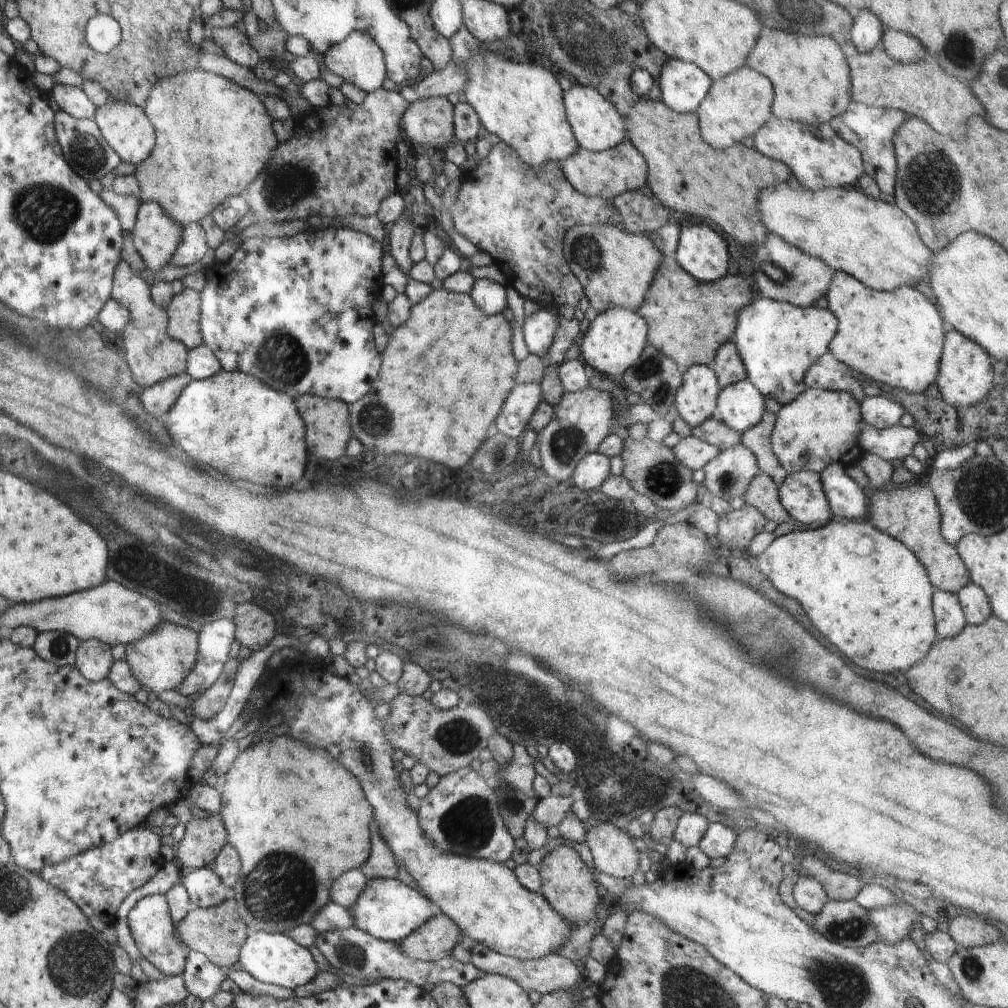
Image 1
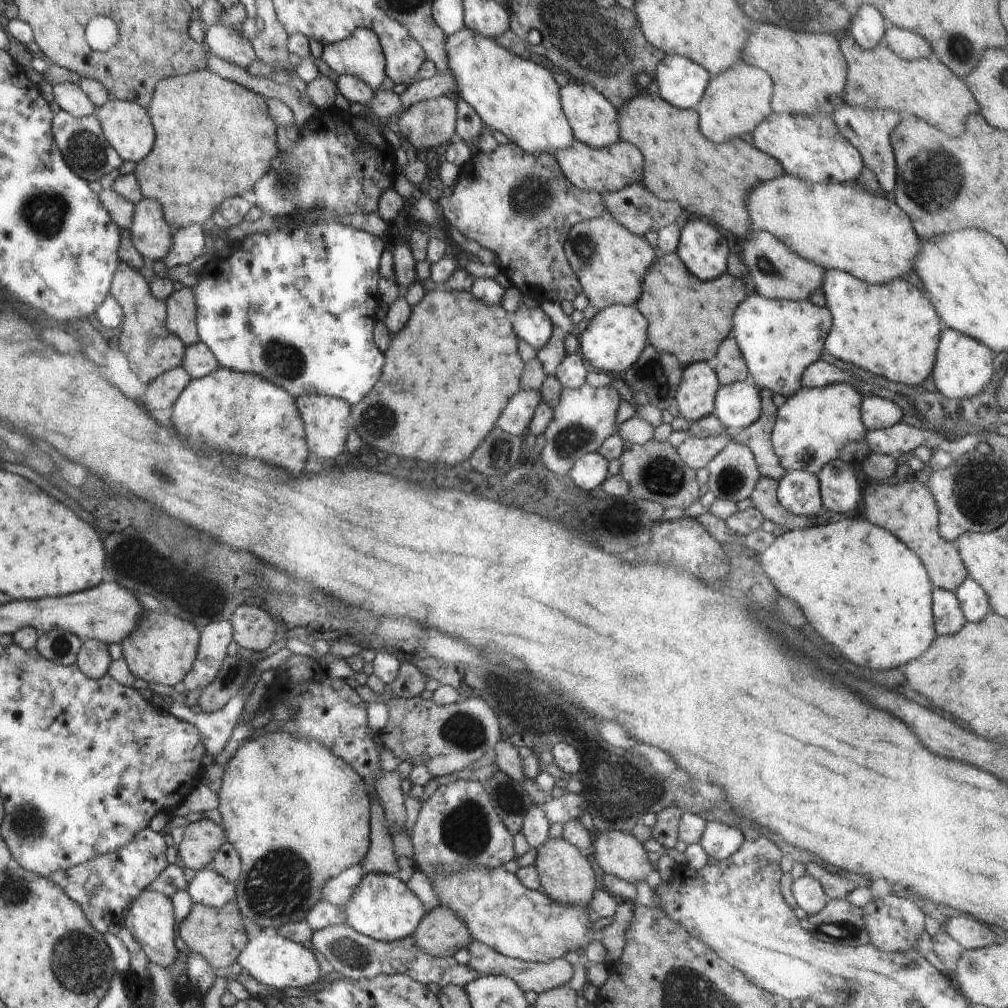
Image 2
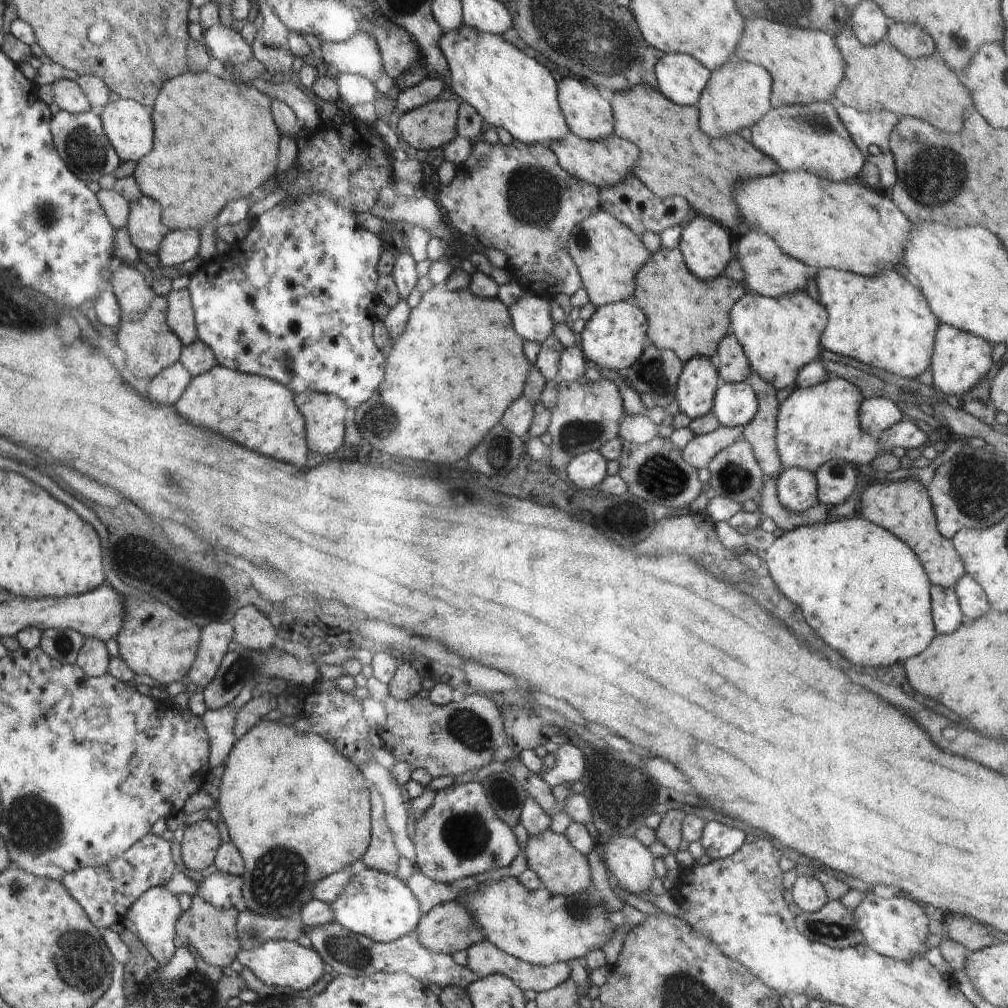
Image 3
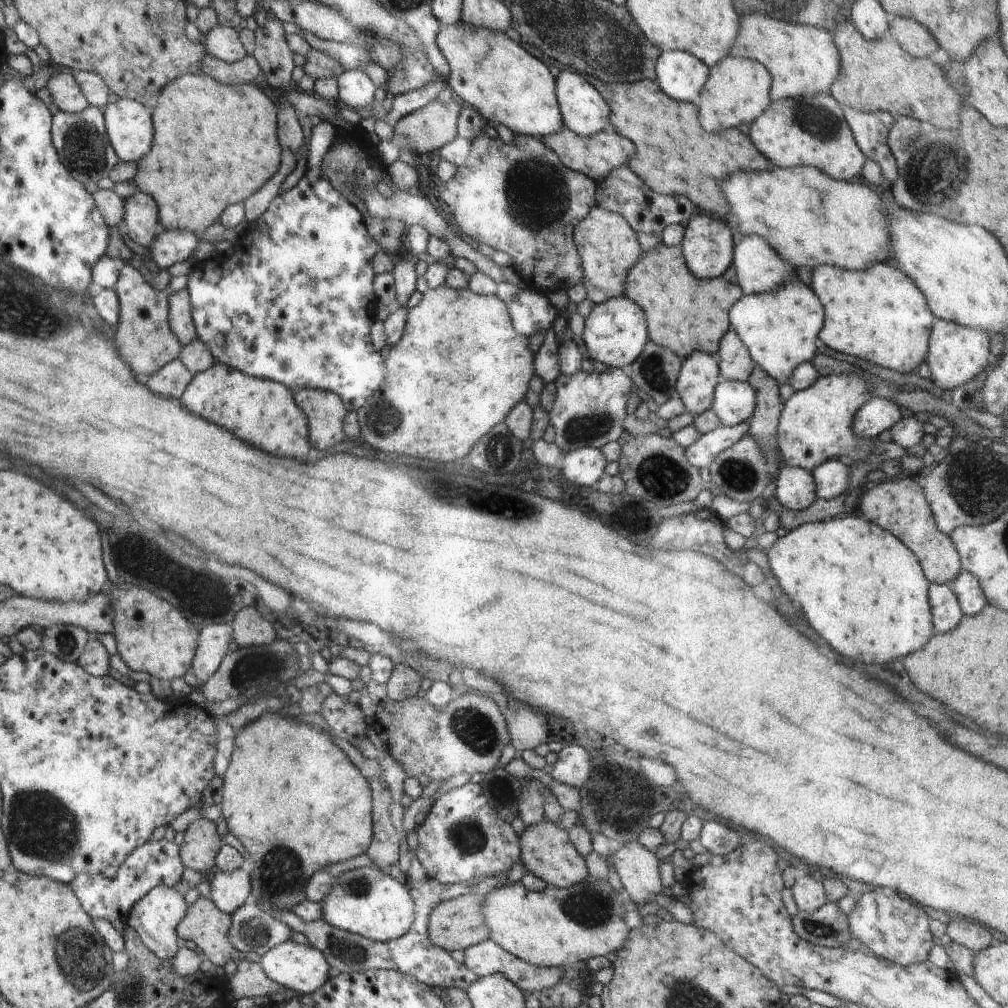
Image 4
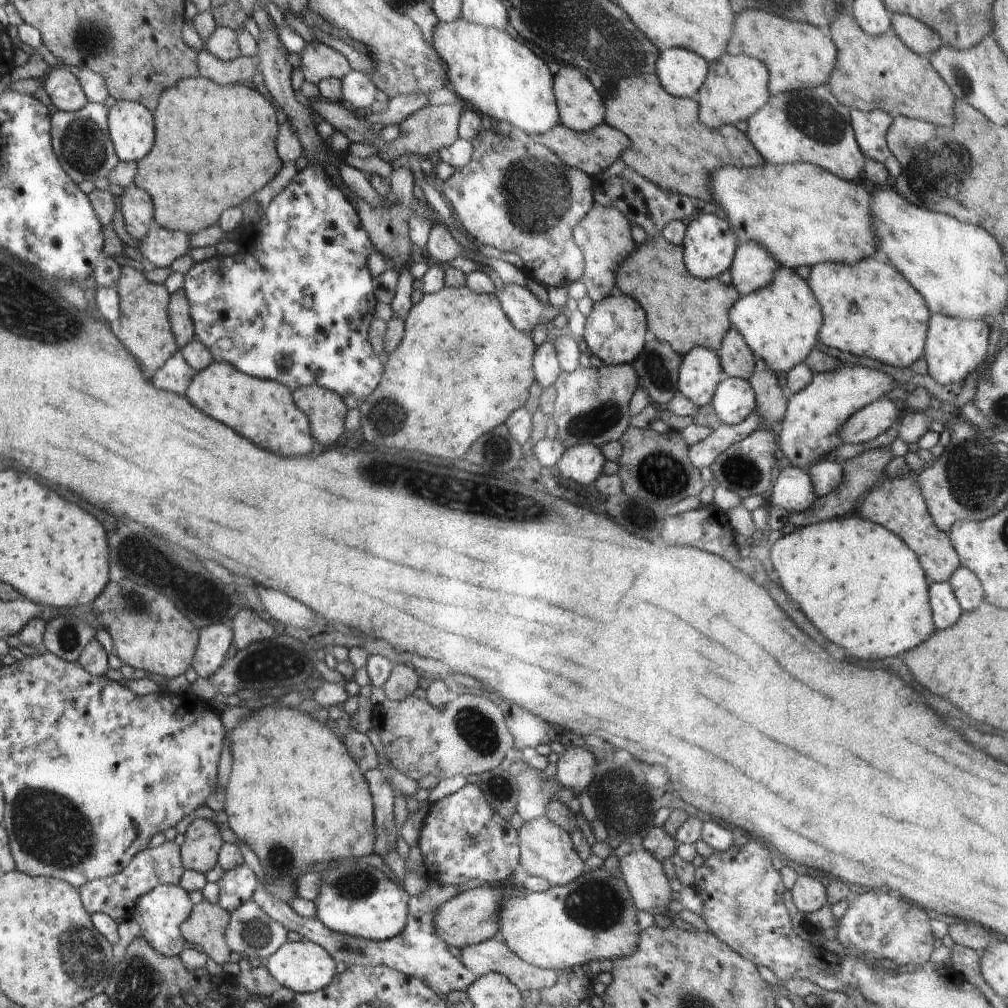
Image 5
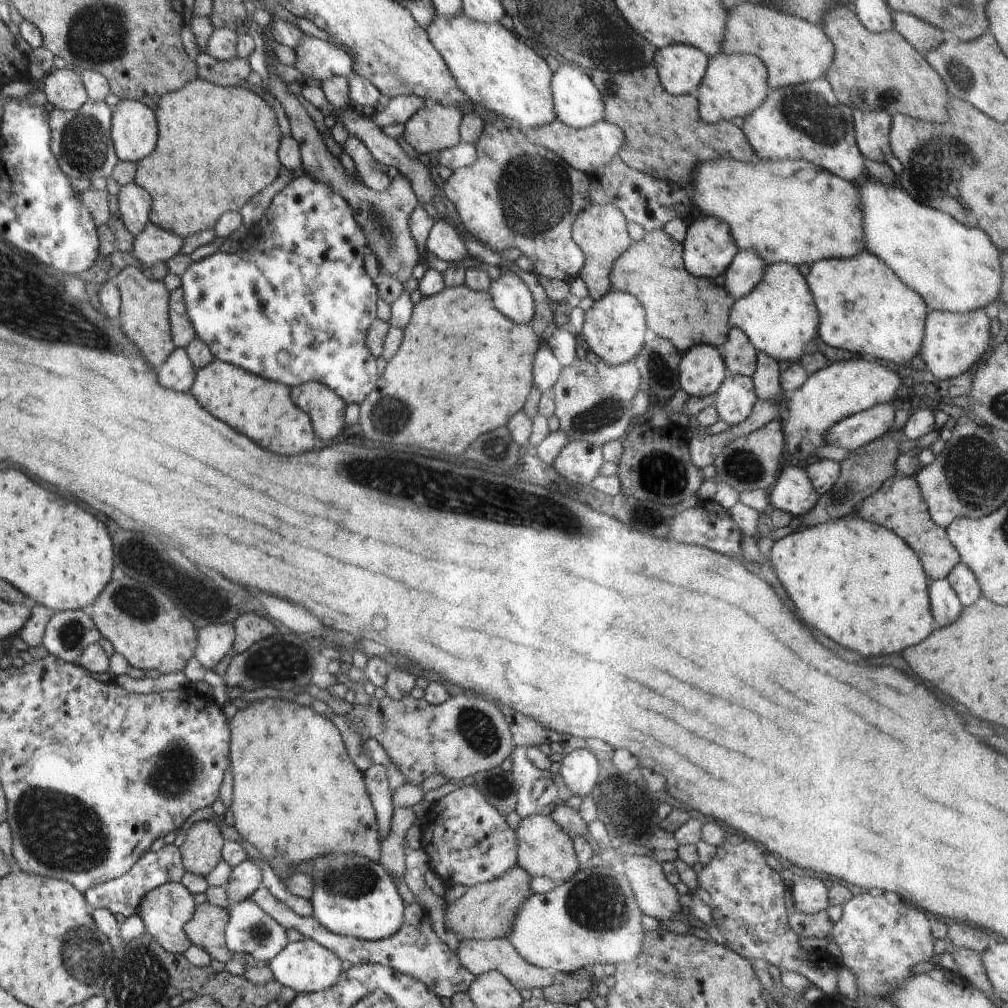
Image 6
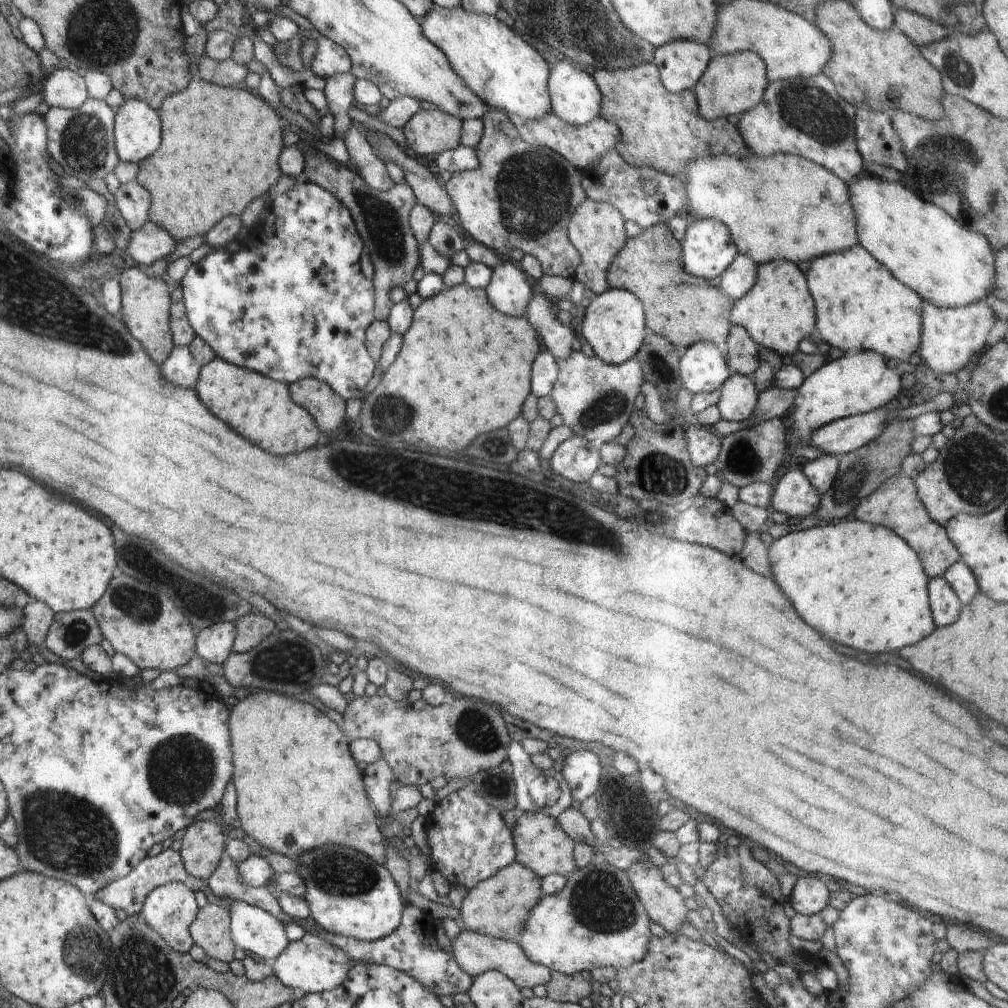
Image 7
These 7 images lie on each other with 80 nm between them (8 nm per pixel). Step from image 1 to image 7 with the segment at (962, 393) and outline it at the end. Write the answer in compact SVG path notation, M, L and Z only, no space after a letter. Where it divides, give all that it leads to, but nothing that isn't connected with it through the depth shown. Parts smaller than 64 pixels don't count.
M986 297L971 302L970 305L954 308L940 308L923 301L921 315L921 341L918 352L922 362L940 374L955 373L974 356L982 353L988 346L986 337L997 319Z

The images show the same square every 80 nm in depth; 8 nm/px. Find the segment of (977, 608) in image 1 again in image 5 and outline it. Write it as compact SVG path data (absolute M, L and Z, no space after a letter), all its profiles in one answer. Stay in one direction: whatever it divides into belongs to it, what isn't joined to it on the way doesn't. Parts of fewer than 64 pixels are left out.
M960 565L949 580L962 610L974 610L982 602L983 588L978 577L968 568Z

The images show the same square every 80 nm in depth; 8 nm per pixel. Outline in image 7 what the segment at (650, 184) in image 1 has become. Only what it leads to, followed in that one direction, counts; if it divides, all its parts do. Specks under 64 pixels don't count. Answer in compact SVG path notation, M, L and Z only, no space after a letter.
M652 62L628 70L595 70L591 75L602 95L600 115L620 128L622 136L616 144L616 150L632 166L646 164L654 166L657 171L678 177L678 174L686 172L684 164L688 164L696 148L708 148L712 154L716 154L716 150L724 154L746 152L740 132L726 118L704 122L704 118L698 116L694 91L684 90L672 94L662 88L658 70Z

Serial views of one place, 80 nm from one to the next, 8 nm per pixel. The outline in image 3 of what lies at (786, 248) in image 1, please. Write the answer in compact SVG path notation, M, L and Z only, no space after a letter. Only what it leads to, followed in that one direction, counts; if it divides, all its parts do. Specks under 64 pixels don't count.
M748 230L741 234L737 259L744 272L742 283L746 289L765 297L779 297L796 291L804 291L807 280L816 277L816 270L784 254L784 251L780 250L778 244L770 236L756 231Z

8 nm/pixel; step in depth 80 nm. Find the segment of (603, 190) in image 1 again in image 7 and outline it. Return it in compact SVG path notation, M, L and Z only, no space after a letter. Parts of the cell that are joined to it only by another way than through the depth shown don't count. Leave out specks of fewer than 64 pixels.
M552 111L534 121L521 116L512 116L509 119L513 122L517 133L520 138L524 139L524 142L556 151L579 170L586 170L594 161L603 157L603 154L614 149L614 144L620 140L620 130L612 122L604 120L602 115L593 118L584 126L568 124L560 120Z

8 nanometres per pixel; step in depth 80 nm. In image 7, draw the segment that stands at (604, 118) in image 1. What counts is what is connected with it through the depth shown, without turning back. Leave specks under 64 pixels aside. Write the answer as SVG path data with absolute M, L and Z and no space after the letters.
M559 59L556 66L550 69L548 94L551 102L551 111L560 120L574 126L587 125L593 118L601 114L602 95L591 72L580 70L575 64Z

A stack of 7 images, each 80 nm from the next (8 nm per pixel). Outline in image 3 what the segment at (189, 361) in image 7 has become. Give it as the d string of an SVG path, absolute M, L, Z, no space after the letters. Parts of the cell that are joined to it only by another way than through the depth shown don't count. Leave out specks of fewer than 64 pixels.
M178 360L174 365L167 366L162 373L158 373L148 383L146 396L152 398L152 402L174 406L188 386L191 374Z

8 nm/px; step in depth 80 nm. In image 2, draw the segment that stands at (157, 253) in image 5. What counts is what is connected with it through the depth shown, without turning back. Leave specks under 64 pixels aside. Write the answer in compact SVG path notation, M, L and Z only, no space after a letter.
M188 225L174 230L172 234L171 250L163 258L167 268L174 268L180 264L191 264L196 256L202 255L204 250L204 232L202 225Z

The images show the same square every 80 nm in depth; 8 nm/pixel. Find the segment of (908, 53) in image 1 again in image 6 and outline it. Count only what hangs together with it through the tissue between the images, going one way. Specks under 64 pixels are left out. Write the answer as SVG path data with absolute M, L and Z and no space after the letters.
M892 12L893 29L899 32L923 56L936 48L947 35L938 28L902 12Z

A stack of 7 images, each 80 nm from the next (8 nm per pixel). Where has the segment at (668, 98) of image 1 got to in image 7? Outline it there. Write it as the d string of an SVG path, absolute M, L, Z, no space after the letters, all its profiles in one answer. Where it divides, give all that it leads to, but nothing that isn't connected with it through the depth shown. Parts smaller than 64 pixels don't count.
M675 40L656 47L654 64L666 90L694 90L711 57L710 48L693 40Z

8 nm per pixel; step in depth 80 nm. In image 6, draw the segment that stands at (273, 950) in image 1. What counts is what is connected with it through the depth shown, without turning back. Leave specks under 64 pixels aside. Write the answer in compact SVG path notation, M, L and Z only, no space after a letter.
M304 937L297 942L289 942L269 962L273 978L282 986L288 986L298 993L315 993L330 989L336 984L342 974L340 957L327 947L320 946L314 939Z

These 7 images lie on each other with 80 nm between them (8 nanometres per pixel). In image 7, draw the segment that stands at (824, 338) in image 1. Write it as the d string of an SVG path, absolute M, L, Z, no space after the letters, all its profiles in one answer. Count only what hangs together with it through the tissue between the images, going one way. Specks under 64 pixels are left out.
M772 260L757 265L757 279L751 289L736 301L729 316L732 325L742 325L752 340L781 357L794 356L800 341L816 330L815 300L811 295L806 274L792 261Z

